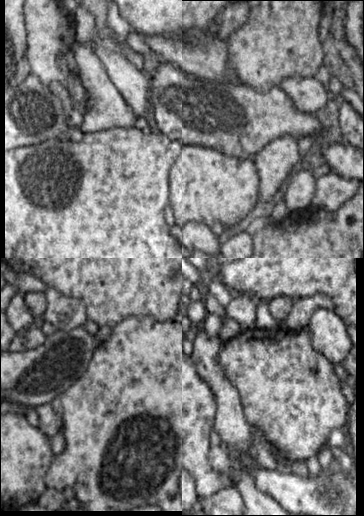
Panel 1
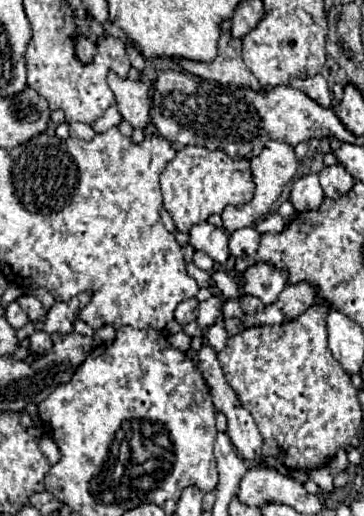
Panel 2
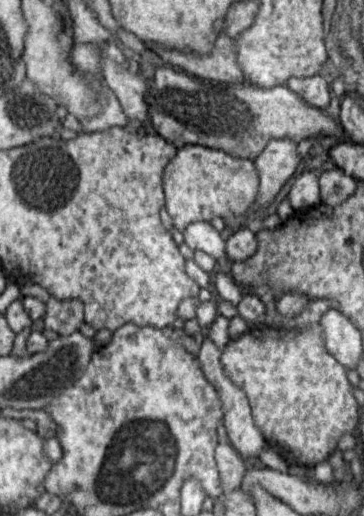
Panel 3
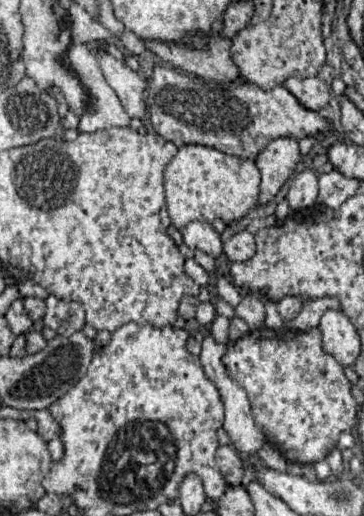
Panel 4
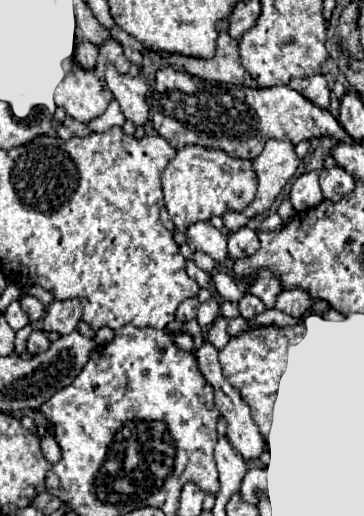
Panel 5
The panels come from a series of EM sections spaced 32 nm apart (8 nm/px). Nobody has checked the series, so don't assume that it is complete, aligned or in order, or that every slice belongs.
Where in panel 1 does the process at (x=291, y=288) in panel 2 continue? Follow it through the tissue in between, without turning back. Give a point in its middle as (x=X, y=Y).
(x=280, y=308)

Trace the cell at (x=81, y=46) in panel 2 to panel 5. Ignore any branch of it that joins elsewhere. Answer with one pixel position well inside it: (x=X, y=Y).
(x=86, y=54)

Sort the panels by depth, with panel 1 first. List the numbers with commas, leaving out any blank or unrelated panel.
1, 4, 3, 5, 2

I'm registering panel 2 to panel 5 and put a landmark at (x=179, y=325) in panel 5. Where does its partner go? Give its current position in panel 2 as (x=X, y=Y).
(x=179, y=325)

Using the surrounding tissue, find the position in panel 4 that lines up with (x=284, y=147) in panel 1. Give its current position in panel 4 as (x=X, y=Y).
(x=286, y=146)

